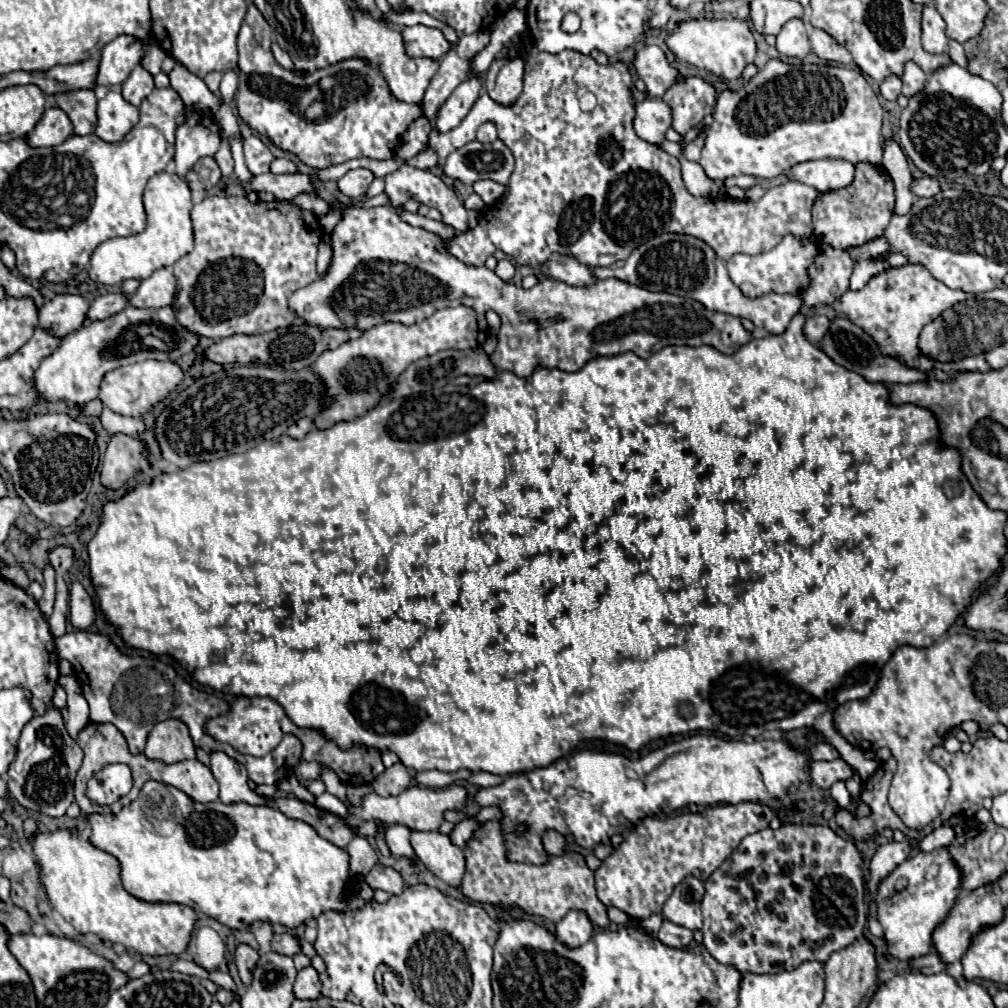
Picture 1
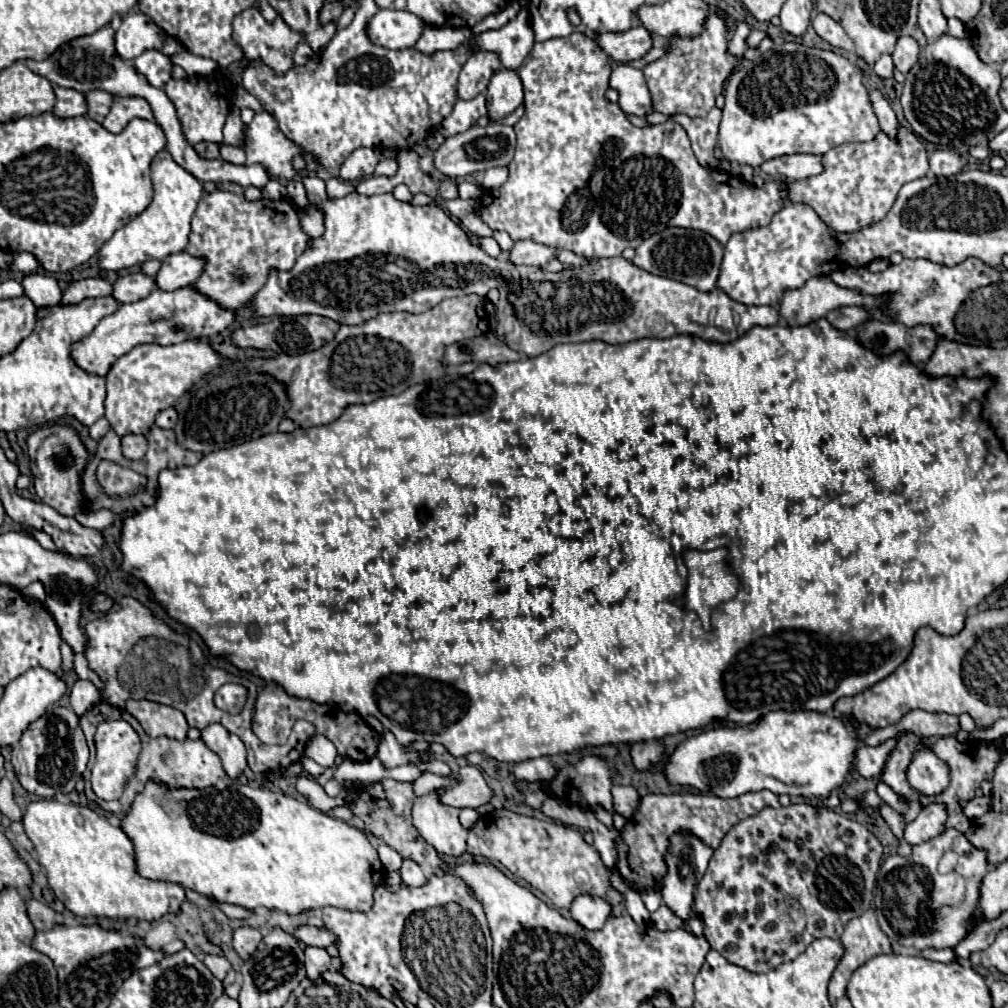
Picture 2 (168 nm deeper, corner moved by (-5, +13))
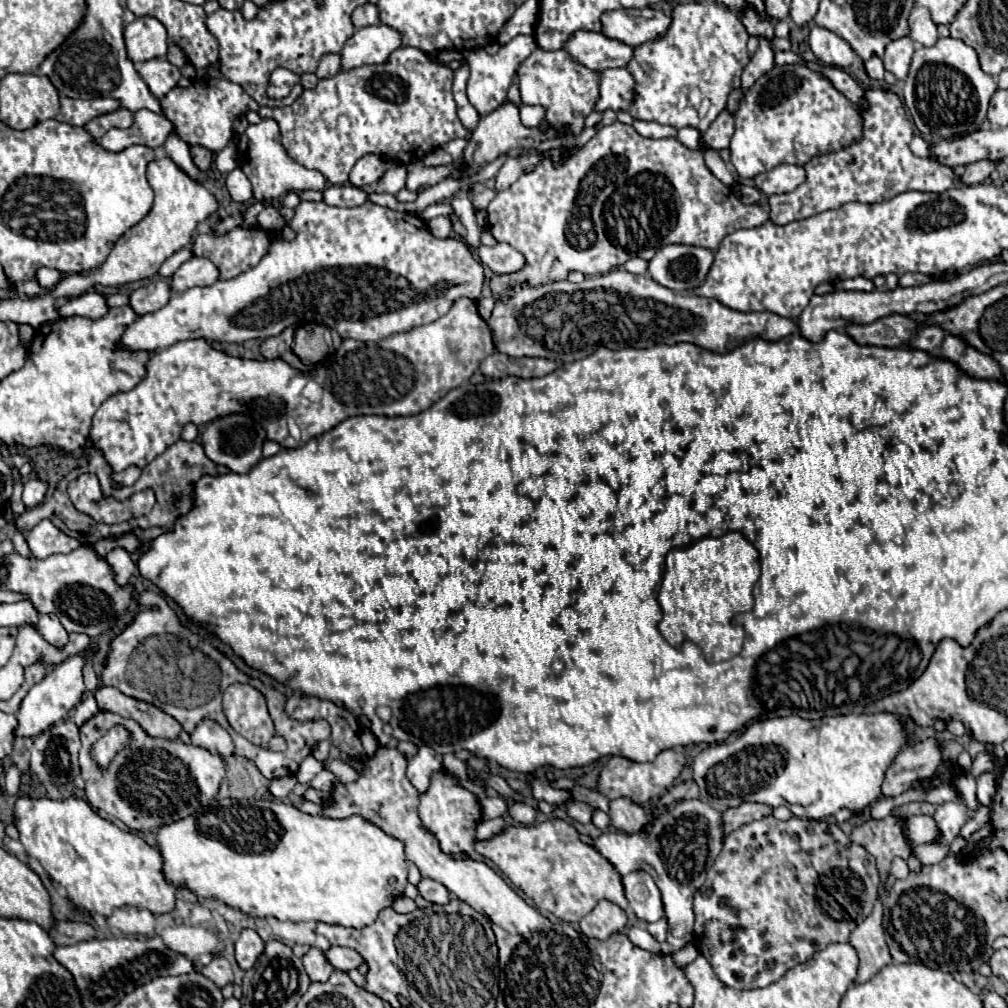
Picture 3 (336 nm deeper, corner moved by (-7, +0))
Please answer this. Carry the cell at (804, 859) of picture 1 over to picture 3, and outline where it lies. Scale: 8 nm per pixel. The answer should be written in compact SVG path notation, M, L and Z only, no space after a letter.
M767 816L767 820L731 832L723 842L723 850L709 868L703 888L693 898L695 946L727 986L739 990L765 988L829 944L849 942L849 934L871 914L877 888L875 858L865 848L859 848L837 824L797 816L781 822Z

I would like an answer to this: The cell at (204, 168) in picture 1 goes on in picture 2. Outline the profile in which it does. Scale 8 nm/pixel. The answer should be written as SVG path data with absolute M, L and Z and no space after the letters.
M197 143L197 145L193 145L193 149L203 159L219 159L219 145L217 143Z

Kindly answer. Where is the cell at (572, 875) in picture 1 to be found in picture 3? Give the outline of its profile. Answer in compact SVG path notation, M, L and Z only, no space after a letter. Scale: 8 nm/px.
M547 820L533 826L507 826L497 836L475 842L475 852L489 858L537 908L543 908L565 922L579 922L599 900L609 900L627 910L621 876L595 852L579 840L577 830L563 820Z

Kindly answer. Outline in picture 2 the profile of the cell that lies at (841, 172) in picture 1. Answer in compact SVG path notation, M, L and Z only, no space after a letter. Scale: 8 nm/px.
M783 155L777 159L765 161L761 165L761 171L777 179L799 181L811 175L819 175L823 171L823 163L819 155Z

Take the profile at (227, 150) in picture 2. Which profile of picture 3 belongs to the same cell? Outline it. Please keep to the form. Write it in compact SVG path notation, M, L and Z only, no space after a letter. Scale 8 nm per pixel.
M241 168L231 170L231 172L227 174L225 184L227 184L227 190L229 190L229 194L231 194L231 198L233 198L235 202L247 202L247 200L253 198L251 182L247 180L247 176L245 176L245 172L243 172Z

